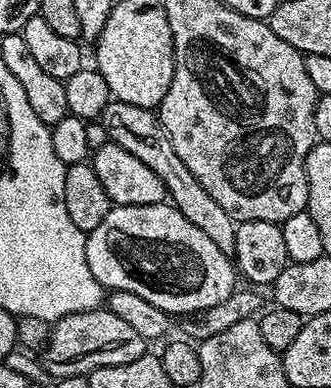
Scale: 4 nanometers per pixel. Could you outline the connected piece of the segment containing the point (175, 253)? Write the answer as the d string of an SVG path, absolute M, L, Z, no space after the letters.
M171 203L114 206L106 218L87 233L86 239L88 265L99 284L108 290L138 294L138 298L150 302L161 313L195 314L210 306L218 306L218 302L226 302L226 298L237 291L238 272L233 257L218 247L210 234L204 234Z

